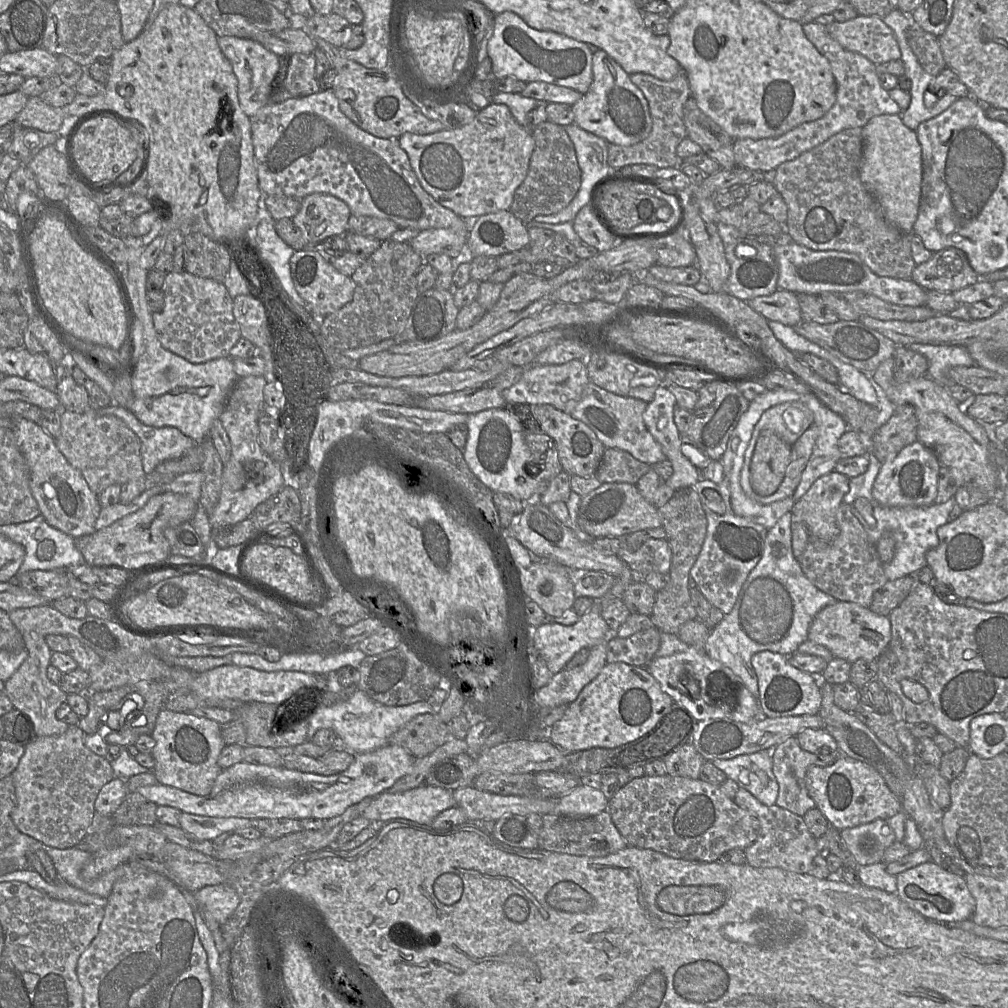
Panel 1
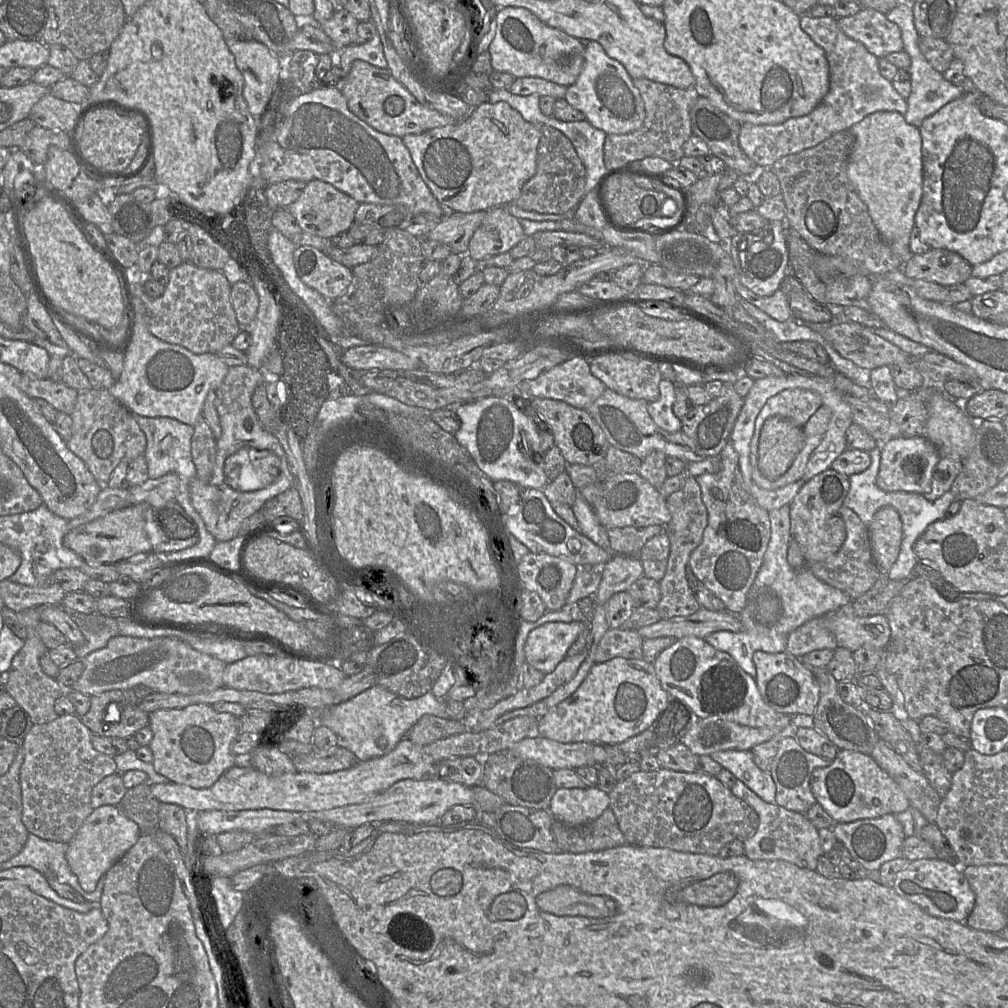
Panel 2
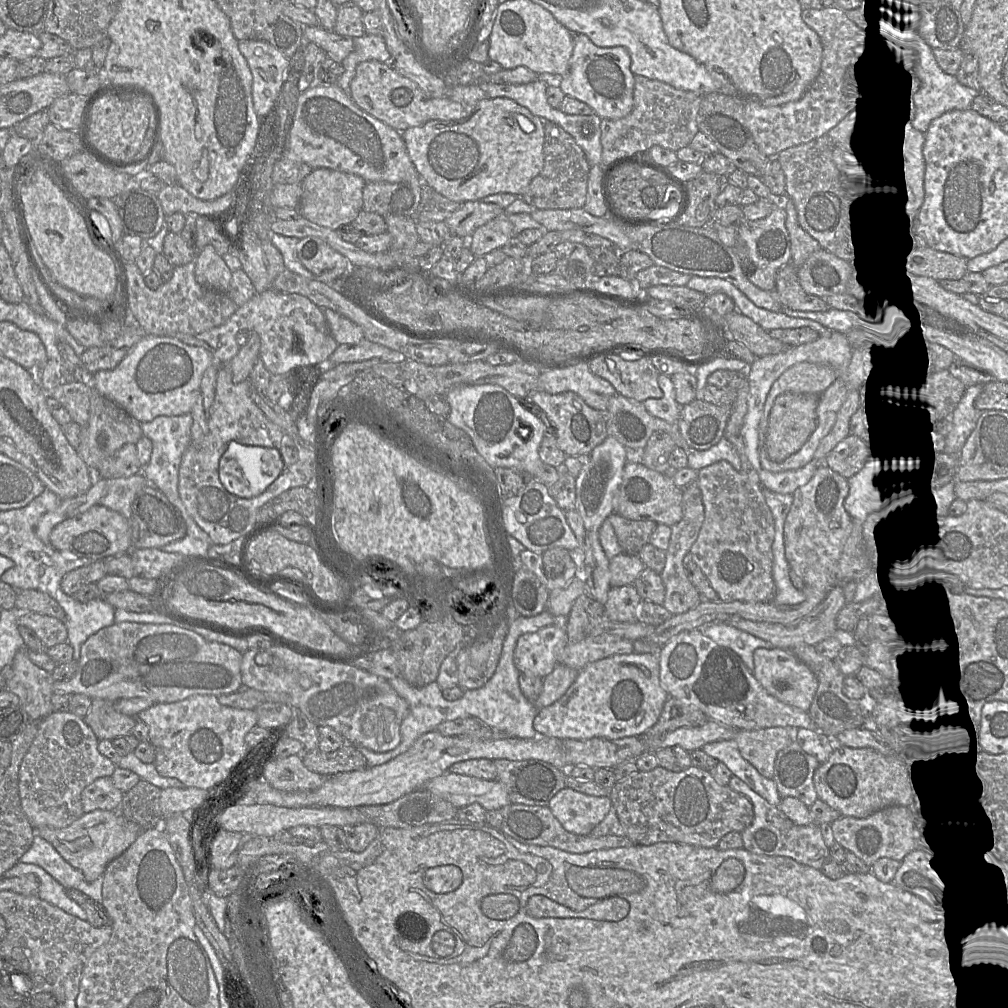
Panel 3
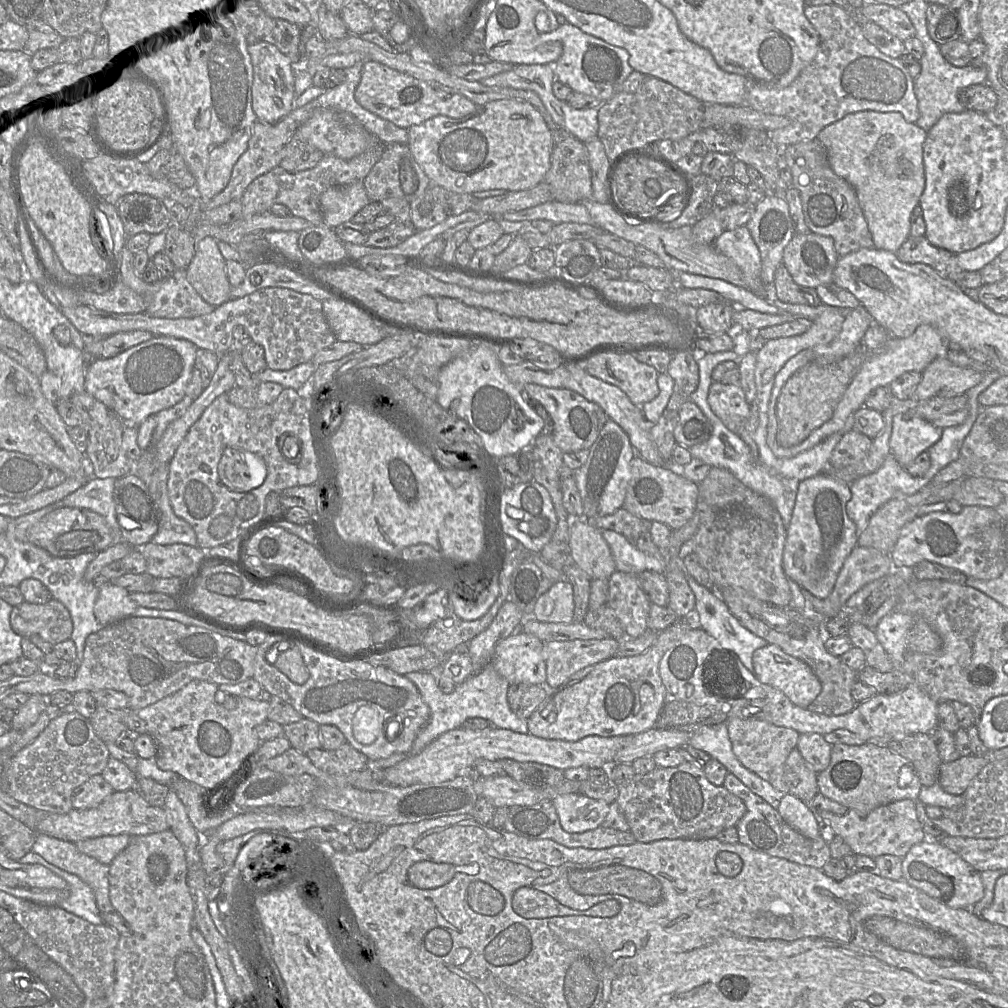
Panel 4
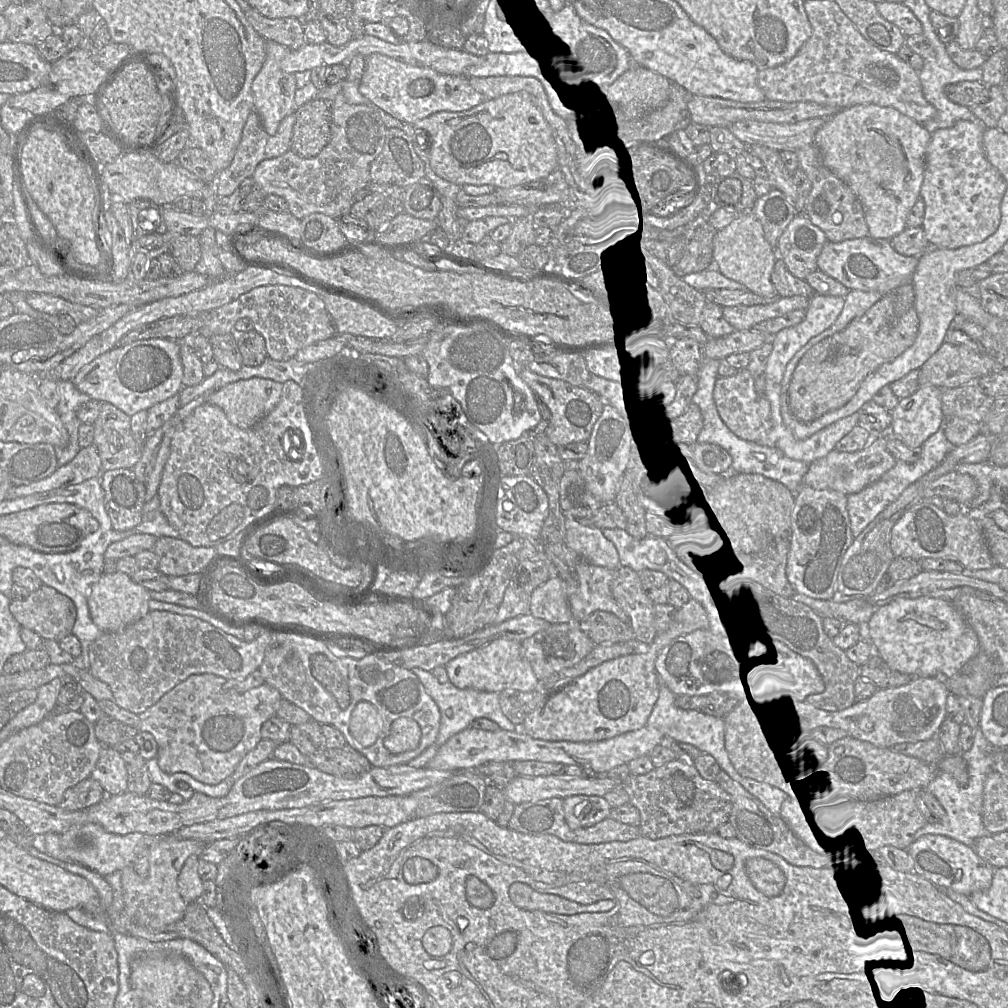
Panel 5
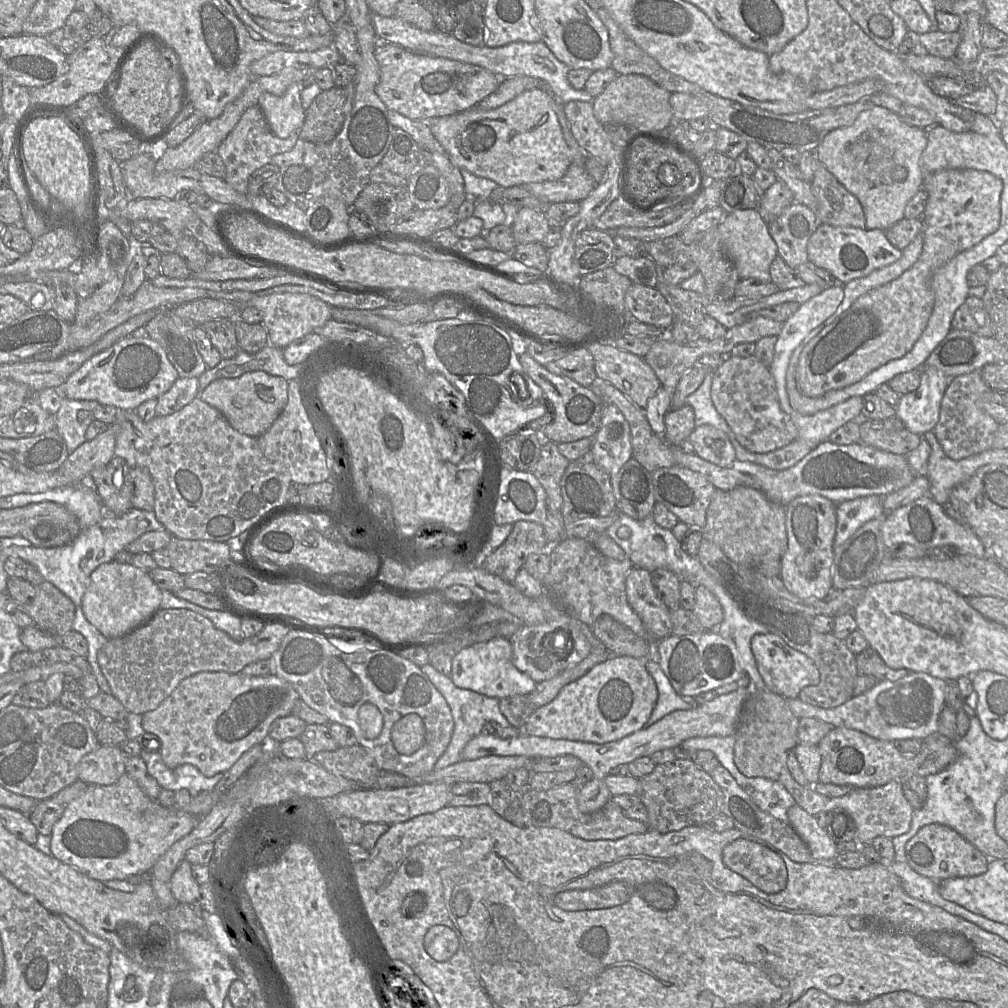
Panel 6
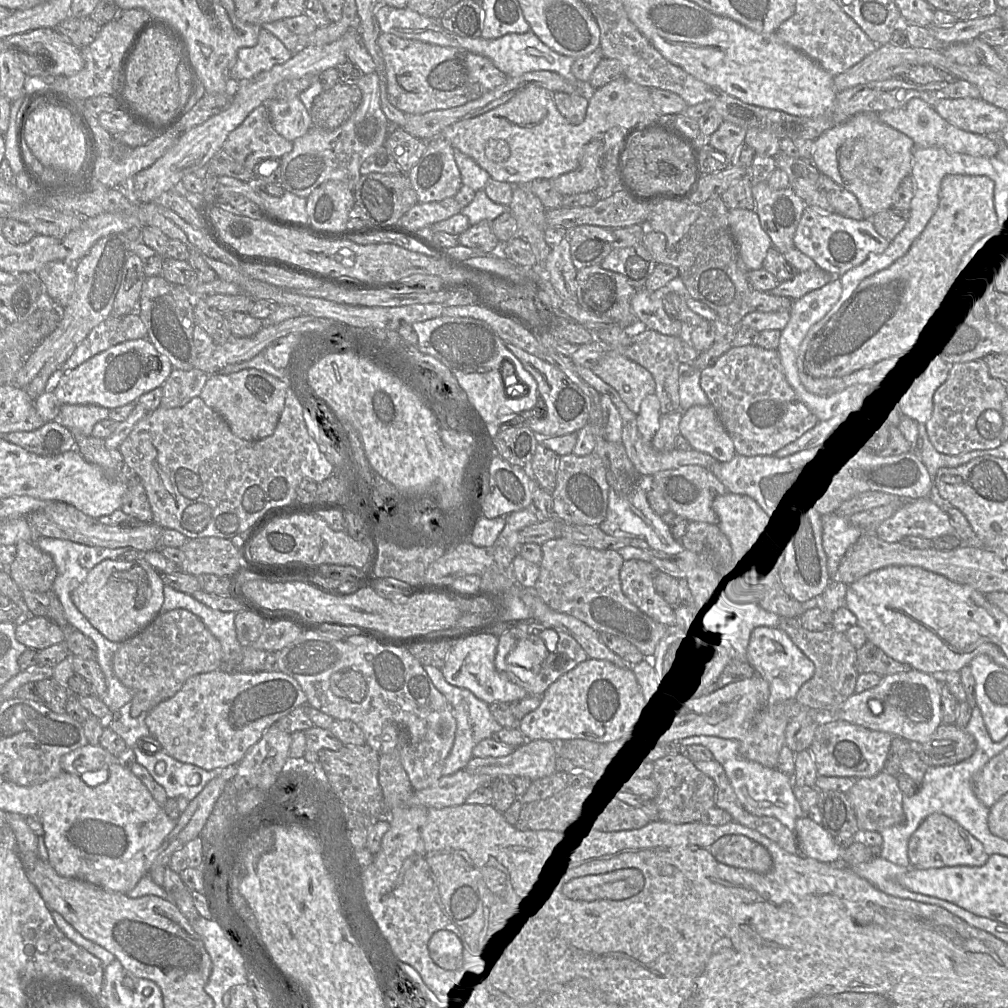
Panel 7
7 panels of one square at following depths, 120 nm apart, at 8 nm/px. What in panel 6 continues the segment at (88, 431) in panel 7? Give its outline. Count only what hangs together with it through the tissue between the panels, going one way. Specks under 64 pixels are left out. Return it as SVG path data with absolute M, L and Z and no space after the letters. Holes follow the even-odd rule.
M62 399L55 414L55 430L63 438L67 450L75 451L85 441L85 433L94 420L93 411L100 405L95 401Z

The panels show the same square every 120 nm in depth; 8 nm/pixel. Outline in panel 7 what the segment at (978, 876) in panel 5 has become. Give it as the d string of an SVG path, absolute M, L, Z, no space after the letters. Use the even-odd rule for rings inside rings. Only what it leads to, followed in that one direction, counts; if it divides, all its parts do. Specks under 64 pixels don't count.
M930 814L911 835L908 842L910 867L918 869L952 866L983 866L989 855L980 841L951 818L940 814Z

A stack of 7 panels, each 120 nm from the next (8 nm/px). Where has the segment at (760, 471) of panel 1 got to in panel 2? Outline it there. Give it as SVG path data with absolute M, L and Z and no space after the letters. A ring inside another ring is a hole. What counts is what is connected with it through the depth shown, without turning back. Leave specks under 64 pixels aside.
M780 415L768 418L758 443L760 471L770 480L780 478L791 467L803 445L803 428Z

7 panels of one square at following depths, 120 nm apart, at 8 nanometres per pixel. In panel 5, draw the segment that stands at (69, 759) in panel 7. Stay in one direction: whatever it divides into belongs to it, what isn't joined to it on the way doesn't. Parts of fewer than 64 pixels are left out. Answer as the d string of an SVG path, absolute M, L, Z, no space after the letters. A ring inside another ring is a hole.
M103 747L91 778L98 781L106 796L127 791L128 773L121 753L113 747Z

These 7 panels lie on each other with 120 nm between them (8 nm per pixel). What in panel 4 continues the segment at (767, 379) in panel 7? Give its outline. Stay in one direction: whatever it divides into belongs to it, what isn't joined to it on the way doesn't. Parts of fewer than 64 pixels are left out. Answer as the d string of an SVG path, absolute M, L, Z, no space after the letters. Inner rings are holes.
M713 381L708 392L708 403L722 423L740 435L750 416L750 408L741 385Z

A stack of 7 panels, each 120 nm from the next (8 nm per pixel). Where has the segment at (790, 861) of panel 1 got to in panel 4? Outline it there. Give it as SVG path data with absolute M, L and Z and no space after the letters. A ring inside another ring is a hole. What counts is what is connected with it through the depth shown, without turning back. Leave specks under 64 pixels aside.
M728 772L723 786L732 794L739 797L746 806L745 815L735 826L741 844L773 857L812 866L820 870L831 859L829 844L821 836L815 839L809 839L803 836L784 821L777 809L774 809L764 799L753 793L734 774Z

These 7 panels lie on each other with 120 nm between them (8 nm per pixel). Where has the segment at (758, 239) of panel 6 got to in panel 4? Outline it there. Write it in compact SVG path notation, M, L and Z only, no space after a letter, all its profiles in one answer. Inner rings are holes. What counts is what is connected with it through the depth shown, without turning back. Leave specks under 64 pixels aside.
M746 226L724 230L713 246L733 260L745 276L761 281L760 251Z

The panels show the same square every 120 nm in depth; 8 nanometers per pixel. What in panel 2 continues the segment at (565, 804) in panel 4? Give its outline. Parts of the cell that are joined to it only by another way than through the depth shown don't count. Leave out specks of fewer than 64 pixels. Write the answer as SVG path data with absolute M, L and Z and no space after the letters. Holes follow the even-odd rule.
M597 786L558 788L552 796L548 811L555 821L576 827L596 820L609 805L609 794Z

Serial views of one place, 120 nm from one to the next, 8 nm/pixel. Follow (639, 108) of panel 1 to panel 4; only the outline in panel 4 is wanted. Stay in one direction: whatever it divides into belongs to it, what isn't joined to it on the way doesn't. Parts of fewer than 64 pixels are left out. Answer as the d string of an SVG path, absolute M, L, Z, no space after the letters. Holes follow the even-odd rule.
M568 22L562 23L555 31L540 33L540 37L545 42L559 41L563 45L563 53L553 65L556 80L575 92L587 94L602 102L607 102L621 92L621 85L634 71L629 64L629 53L625 49L608 44Z

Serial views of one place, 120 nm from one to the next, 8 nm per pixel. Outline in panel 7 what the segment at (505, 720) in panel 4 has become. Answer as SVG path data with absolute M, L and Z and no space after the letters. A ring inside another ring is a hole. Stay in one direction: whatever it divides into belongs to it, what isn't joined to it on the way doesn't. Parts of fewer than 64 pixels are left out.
M424 665L424 670L429 676L434 686L446 697L453 707L453 715L456 719L457 729L453 746L443 764L442 775L450 775L458 770L464 769L470 759L473 757L473 748L483 739L493 737L493 734L501 730L502 726L498 724L489 710L489 704L478 699L470 690L460 688L448 683L443 676L441 669L432 665Z

